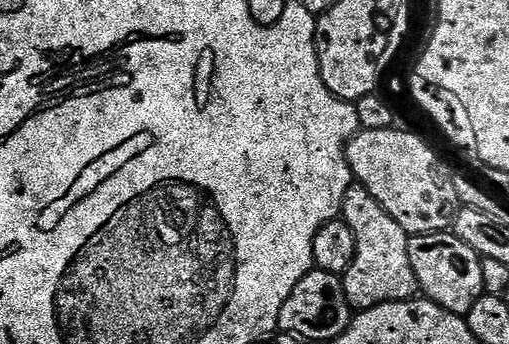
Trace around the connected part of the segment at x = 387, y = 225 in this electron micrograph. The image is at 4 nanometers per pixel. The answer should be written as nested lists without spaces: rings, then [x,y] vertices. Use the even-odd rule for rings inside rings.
[[[356,181],[343,197],[340,218],[345,220],[351,233],[355,233],[355,261],[351,261],[351,269],[347,269],[343,276],[350,308],[354,312],[366,311],[375,305],[414,298],[418,290],[415,269],[411,269],[410,235],[403,225],[399,225],[399,221],[395,221],[395,217],[367,193],[364,185]]]

